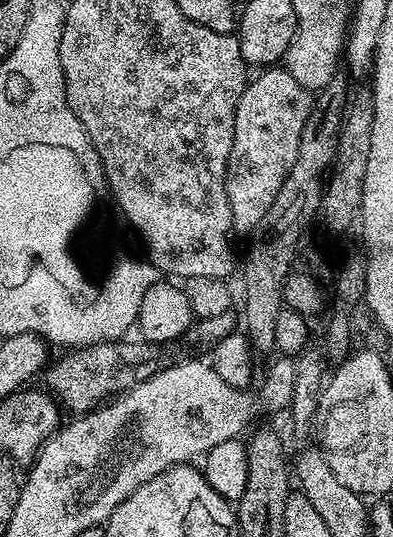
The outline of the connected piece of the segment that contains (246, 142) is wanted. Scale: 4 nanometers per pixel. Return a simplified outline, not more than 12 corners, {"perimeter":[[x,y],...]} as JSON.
{"perimeter":[[285,68],[247,81],[226,191],[253,232],[292,172],[311,91]]}

